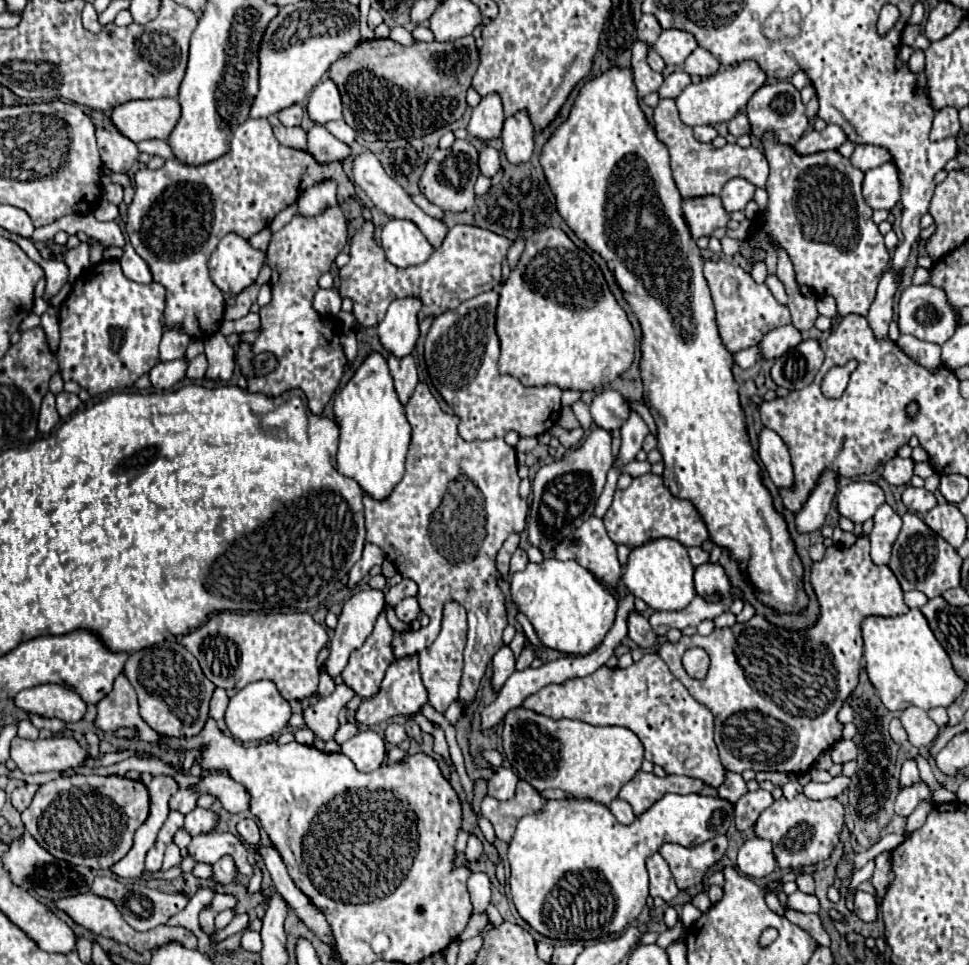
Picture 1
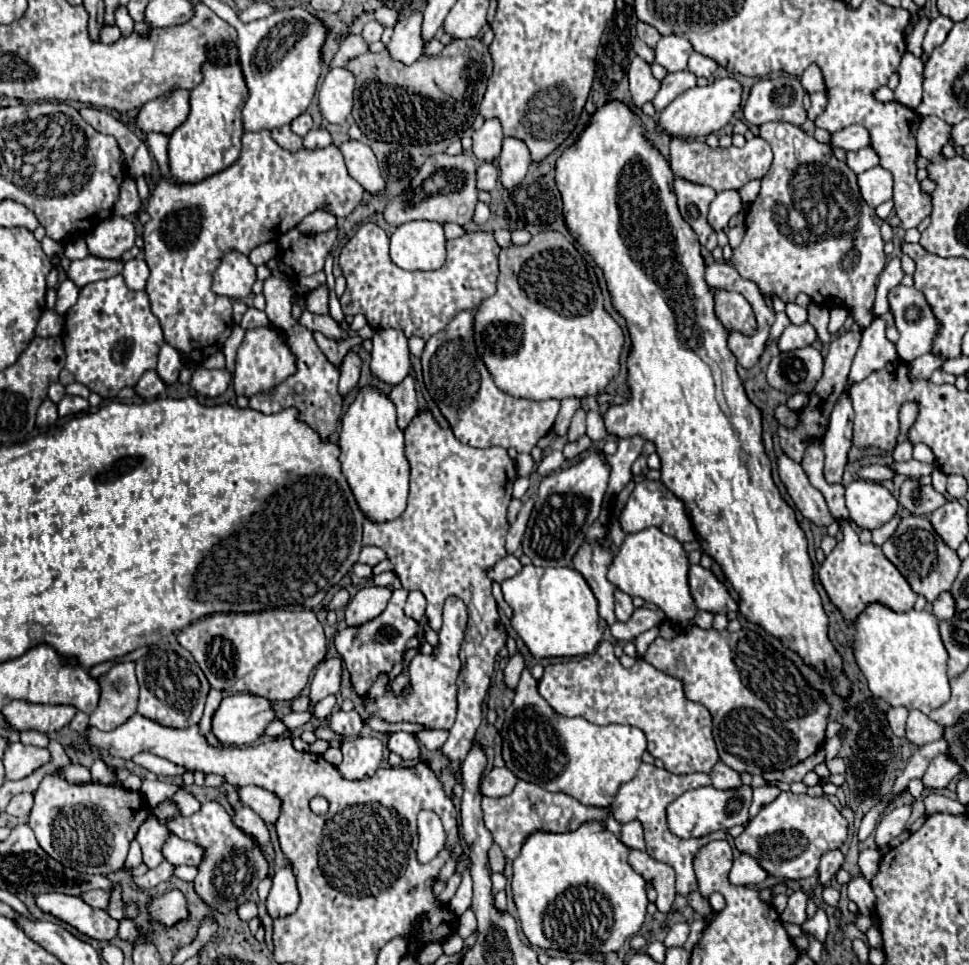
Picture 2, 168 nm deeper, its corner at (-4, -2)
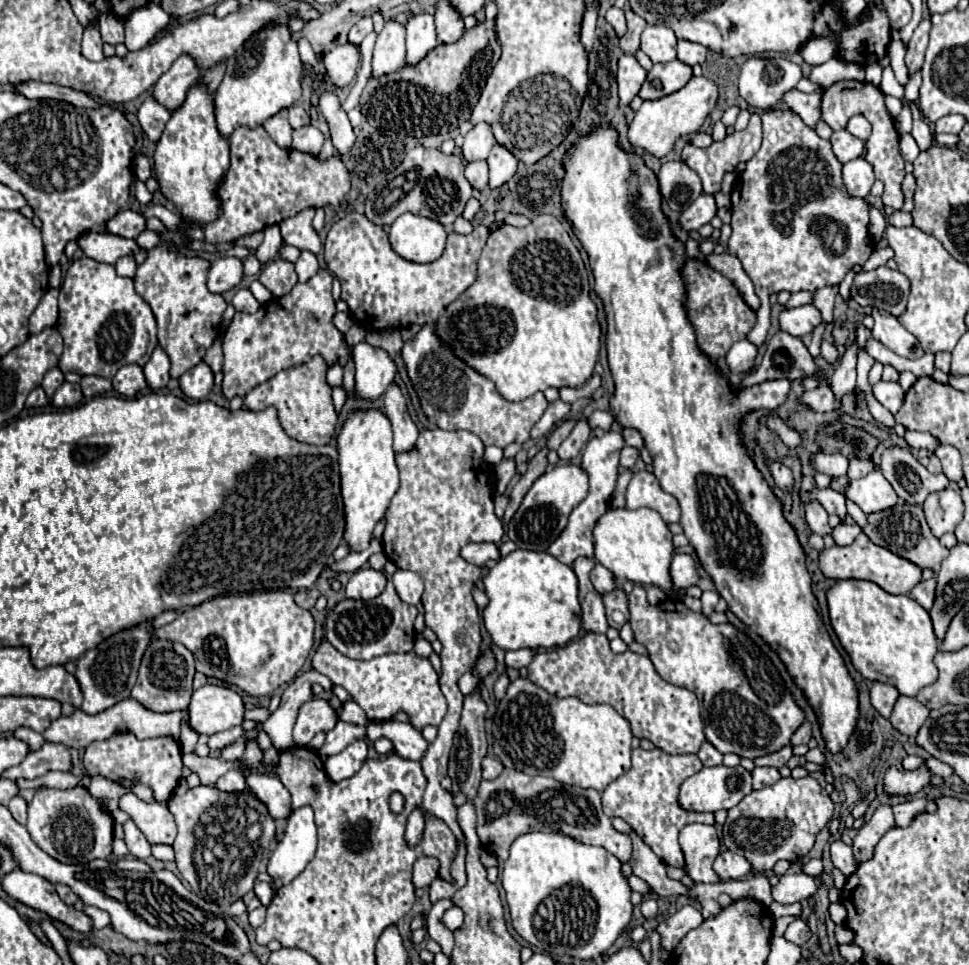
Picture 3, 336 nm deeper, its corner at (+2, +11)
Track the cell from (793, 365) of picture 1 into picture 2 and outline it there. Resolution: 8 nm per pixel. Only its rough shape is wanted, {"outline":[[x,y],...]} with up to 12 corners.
{"outline":[[803,347],[767,367],[767,383],[785,393],[811,393],[823,357]]}

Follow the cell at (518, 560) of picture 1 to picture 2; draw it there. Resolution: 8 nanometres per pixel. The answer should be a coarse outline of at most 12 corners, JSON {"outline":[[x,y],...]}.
{"outline":[[507,555],[487,569],[491,581],[501,583],[519,573],[521,563]]}

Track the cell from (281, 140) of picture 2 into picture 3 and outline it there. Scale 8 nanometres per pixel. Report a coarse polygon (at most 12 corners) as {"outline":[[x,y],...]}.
{"outline":[[287,110],[271,116],[263,124],[277,146],[291,146],[291,124]]}

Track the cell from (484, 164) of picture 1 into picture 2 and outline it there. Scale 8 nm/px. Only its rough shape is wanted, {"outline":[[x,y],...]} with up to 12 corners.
{"outline":[[493,163],[477,167],[477,189],[493,191],[499,171]]}

